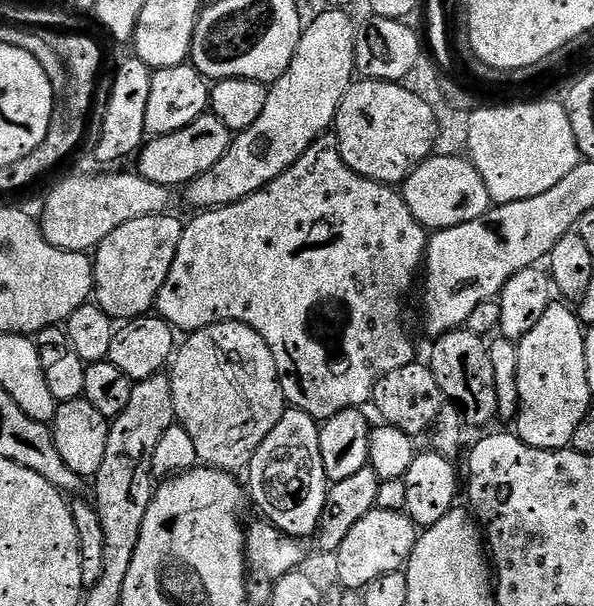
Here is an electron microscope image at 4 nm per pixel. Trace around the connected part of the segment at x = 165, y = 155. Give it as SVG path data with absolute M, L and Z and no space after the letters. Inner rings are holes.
M211 111L203 113L198 119L194 119L194 123L190 123L190 127L182 127L182 131L151 138L138 154L138 172L141 177L150 179L150 183L169 187L187 186L189 181L210 171L210 167L214 167L214 163L218 163L218 159L226 155L233 136L222 119L218 119Z

